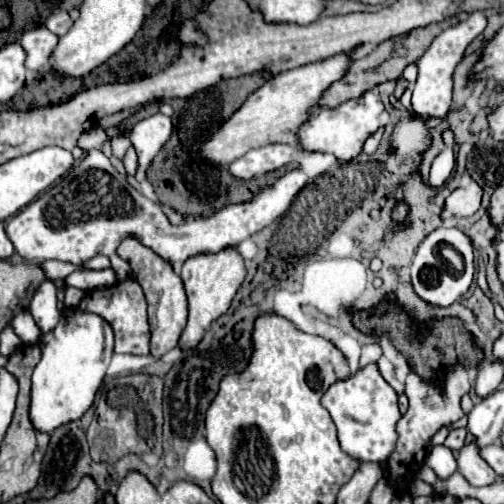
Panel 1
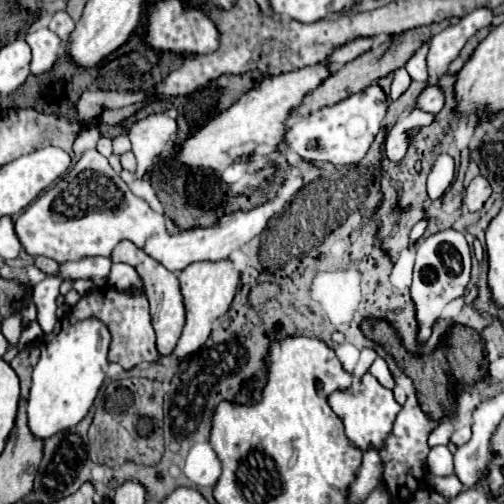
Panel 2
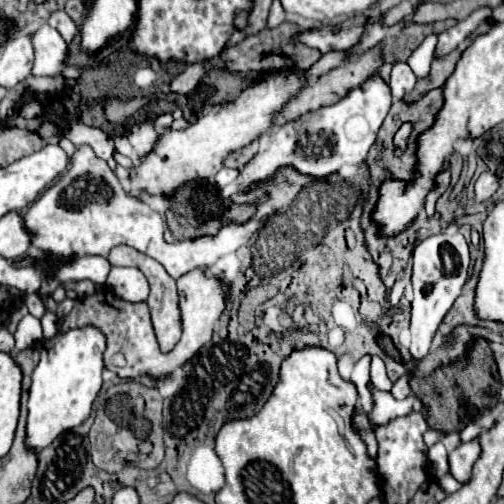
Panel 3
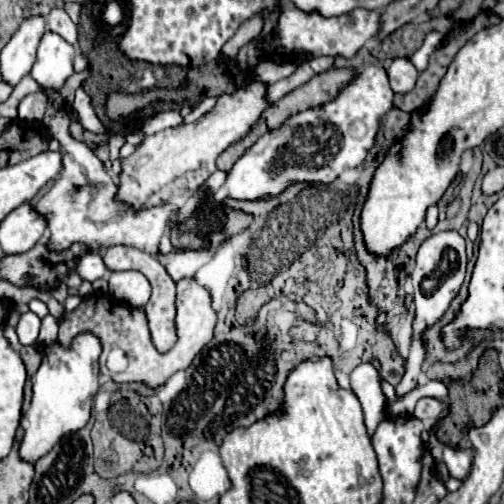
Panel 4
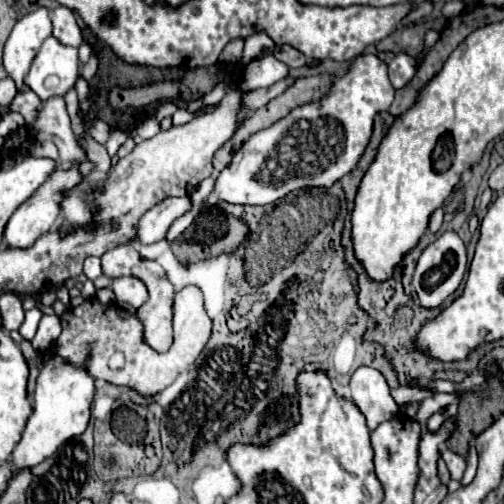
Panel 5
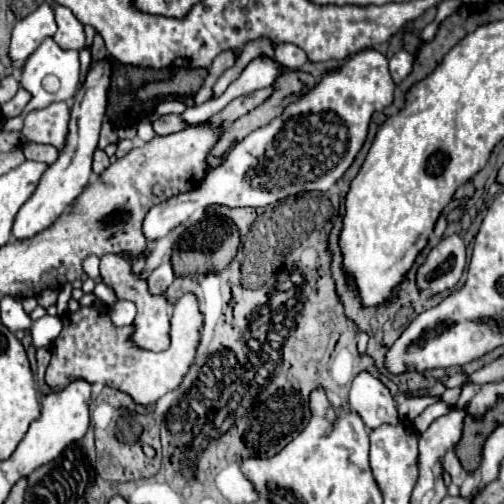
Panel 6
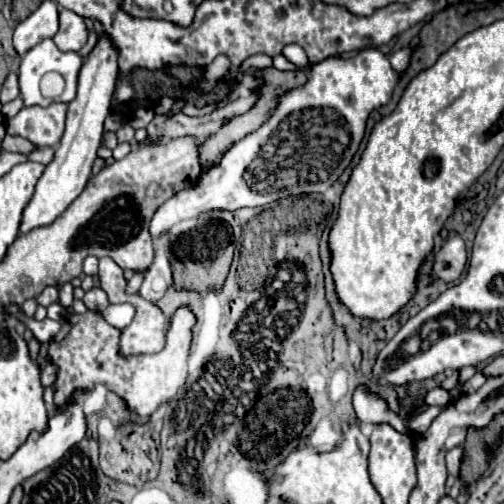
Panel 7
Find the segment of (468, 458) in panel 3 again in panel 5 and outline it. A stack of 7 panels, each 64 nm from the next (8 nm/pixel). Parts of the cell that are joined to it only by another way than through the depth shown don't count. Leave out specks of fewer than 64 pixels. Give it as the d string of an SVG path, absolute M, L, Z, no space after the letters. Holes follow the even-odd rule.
M446 448L442 450L442 458L444 458L444 462L446 462L448 470L450 470L450 476L452 476L454 480L462 480L462 474L464 474L464 470L466 470L464 458L458 456L458 454L454 454L454 452L450 452L450 450L446 450Z

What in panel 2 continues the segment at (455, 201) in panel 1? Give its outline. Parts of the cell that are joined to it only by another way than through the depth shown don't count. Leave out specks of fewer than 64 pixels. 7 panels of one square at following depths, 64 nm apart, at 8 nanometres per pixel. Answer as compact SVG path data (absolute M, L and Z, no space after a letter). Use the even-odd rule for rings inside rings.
M476 176L472 182L470 182L470 186L468 186L468 190L466 190L466 194L462 194L462 202L464 202L464 206L468 208L468 210L480 210L482 208L482 204L490 198L490 194L492 194L492 186L488 184L488 180L484 180L484 176Z

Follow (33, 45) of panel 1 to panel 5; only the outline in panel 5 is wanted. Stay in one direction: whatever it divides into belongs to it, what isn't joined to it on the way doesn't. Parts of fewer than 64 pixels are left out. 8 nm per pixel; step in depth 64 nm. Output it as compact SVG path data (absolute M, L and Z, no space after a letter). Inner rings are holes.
M48 36L40 46L36 58L32 60L24 84L38 94L40 102L46 102L52 96L64 96L70 88L74 88L78 80L78 70L78 50L60 44L54 36ZM50 74L56 74L60 78L60 86L54 90L44 90L44 78Z

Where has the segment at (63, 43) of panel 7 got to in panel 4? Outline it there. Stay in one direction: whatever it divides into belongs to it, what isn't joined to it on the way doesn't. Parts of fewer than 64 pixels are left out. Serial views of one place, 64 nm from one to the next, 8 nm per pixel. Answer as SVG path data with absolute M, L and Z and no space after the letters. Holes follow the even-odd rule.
M54 8L50 14L48 14L48 28L52 32L56 32L58 36L62 36L68 44L72 46L78 46L78 28L76 24L70 20L70 16L66 14L64 8Z

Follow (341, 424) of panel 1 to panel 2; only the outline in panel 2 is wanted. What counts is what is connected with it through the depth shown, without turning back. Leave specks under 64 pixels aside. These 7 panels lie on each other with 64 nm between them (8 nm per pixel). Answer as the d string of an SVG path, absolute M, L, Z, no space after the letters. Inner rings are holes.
M370 372L362 378L358 388L352 388L346 392L334 392L328 398L328 404L342 418L344 428L346 428L346 436L350 438L350 442L362 450L366 450L370 444L374 444L376 450L380 450L384 438L392 430L396 414L402 410L402 406L394 400L392 390L386 390L384 386L380 386Z

